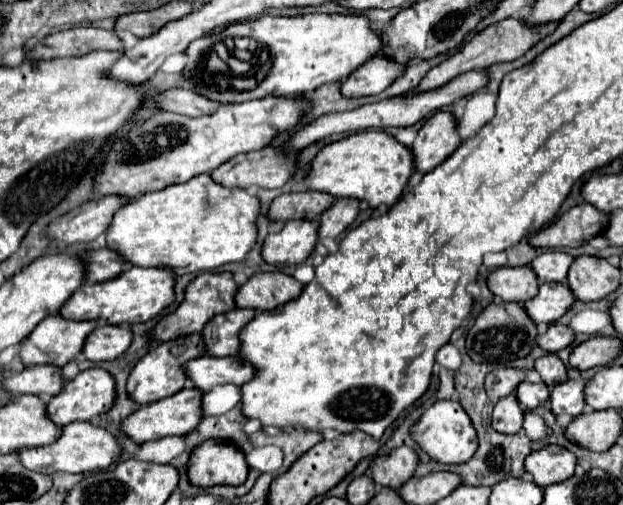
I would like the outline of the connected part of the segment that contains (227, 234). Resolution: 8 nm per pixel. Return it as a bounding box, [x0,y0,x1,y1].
[107,174,261,272]

